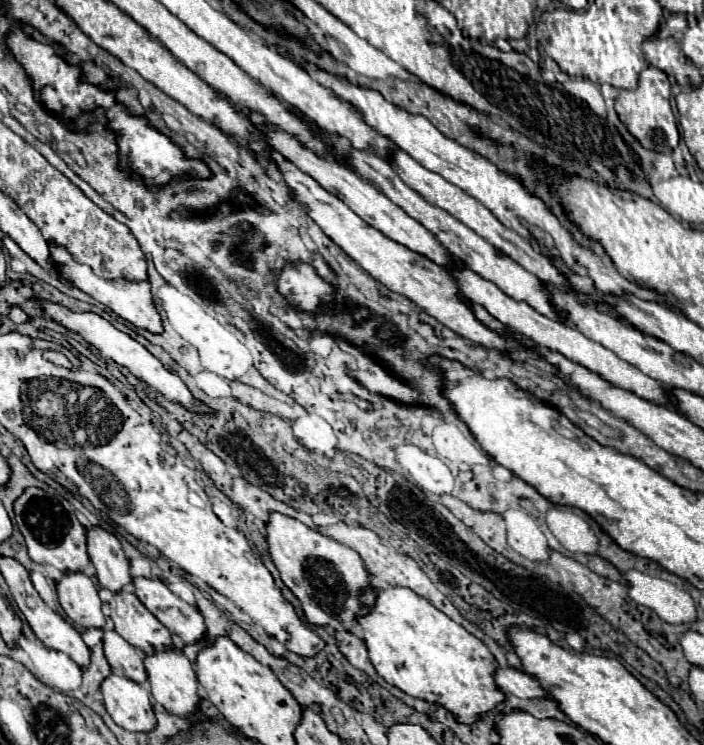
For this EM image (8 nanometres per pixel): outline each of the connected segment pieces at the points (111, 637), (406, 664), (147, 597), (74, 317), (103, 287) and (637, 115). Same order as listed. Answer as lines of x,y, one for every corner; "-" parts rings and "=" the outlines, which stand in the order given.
104,629
104,655
110,663
112,673
116,675
124,675
136,683
146,679
146,669
144,669
144,651
132,647
130,643
126,643
116,631
108,631
=
376,587
376,591
378,603
358,623
376,671
390,685
396,685
410,697
442,705
456,721
466,725
480,721
506,699
494,685
498,661
478,637
406,587
=
134,577
132,583
136,597
170,633
176,633
186,645
196,643
202,637
206,627
200,611
176,597
160,579
=
38,301
38,305
40,305
40,307
44,309
44,313
50,315
54,321
62,323
62,325
68,327
70,331
80,333
80,335
82,335
88,343
92,343
104,357
114,359
116,363
120,363
120,365
124,365
126,369
130,369
130,373
132,373
134,377
138,377
140,381
144,381
146,385
150,385
154,391
162,393
166,399
176,401
176,403
184,405
184,407
190,409
190,411
200,411
200,413
208,411
208,407
204,407
200,401
196,401
196,399
192,397
192,393
190,393
188,387
180,381
178,375
166,371
164,365
162,365
144,345
140,345
138,341
134,341
130,335
118,331
112,323
108,323
108,321
102,319
100,315
96,315
96,313
72,313
72,311
68,311
66,307
56,305
56,303
42,303
42,301
=
52,245
52,259
64,267
60,267
60,275
62,279
70,281
74,287
82,289
84,293
88,293
90,297
94,297
96,301
100,301
102,305
106,305
108,309
112,309
118,317
126,319
128,323
132,323
134,327
138,329
146,329
150,333
162,333
164,327
162,327
162,317
154,305
154,297
152,297
152,291
150,291
150,283
148,281
142,281
142,283
130,283
130,281
124,281
124,279
100,279
92,273
90,267
82,267
80,263
76,263
68,253
66,249
62,247
56,247
=
646,67
640,73
640,85
636,89
632,89
632,91
622,89
618,93
616,113
622,119
622,123
626,123
628,131
646,149
654,149
654,151
660,151
660,153
670,153
680,141
676,117
674,117
672,105
670,105
670,81
668,81
666,73
662,73
656,67

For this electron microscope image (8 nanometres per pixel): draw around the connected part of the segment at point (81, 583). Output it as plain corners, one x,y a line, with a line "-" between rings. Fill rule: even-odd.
64,573
56,583
58,601
64,613
80,627
102,629
106,619
102,613
102,601
94,587
94,581
84,573

